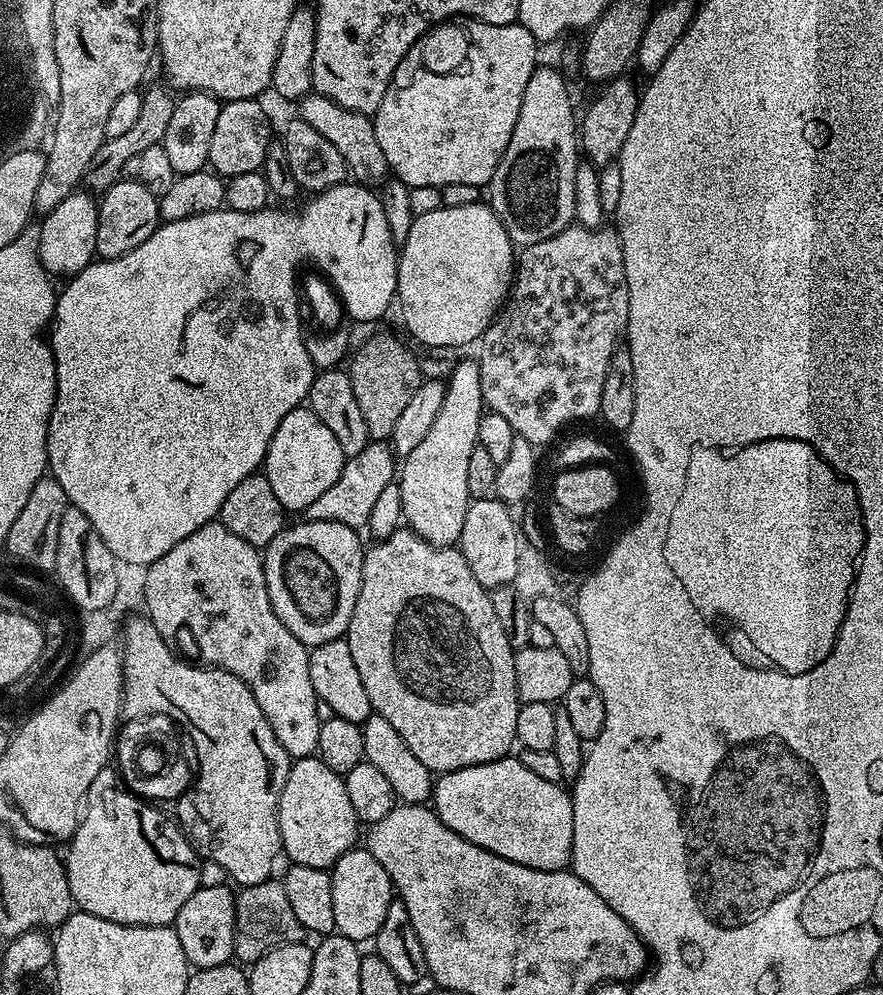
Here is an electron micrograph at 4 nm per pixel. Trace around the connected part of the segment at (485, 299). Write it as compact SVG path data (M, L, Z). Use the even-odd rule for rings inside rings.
M484 202L458 207L441 206L415 217L396 266L398 308L409 332L424 345L454 350L479 341L503 307L515 275L516 250L497 214Z

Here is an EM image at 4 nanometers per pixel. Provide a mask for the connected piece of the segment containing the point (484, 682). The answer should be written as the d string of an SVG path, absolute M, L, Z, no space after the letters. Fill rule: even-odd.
M407 526L397 528L394 534L390 534L386 539L373 543L373 548L369 547L364 553L364 565L362 566L362 582L358 590L358 602L354 602L354 614L348 623L348 630L346 639L350 646L350 654L354 657L354 666L358 666L358 675L362 677L362 686L366 686L366 694L370 694L370 702L372 703L372 711L382 718L386 718L390 725L394 726L398 734L408 747L411 753L415 755L433 774L443 774L445 772L453 772L454 770L462 770L466 766L478 766L486 762L494 762L500 760L513 751L516 744L516 731L518 730L518 710L520 709L520 695L518 694L518 686L516 685L516 675L514 674L514 658L516 652L510 646L510 641L506 638L506 633L502 630L502 622L498 622L498 614L494 610L494 602L490 595L489 589L483 588L478 582L478 578L474 578L474 573L470 571L470 566L466 566L466 558L460 552L459 547L449 546L447 548L437 548L436 545L431 544L429 540L425 540L423 536L419 536L417 532L412 531Z

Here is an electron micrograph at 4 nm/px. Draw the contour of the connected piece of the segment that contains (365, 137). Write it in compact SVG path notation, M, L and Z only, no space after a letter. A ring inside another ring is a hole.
M309 94L303 97L298 107L300 107L298 116L338 148L342 158L345 159L347 171L359 183L365 186L376 186L389 175L390 169L386 162L386 154L382 154L382 146L378 146L376 126L369 117L363 116L360 112L346 110L330 98L319 94Z

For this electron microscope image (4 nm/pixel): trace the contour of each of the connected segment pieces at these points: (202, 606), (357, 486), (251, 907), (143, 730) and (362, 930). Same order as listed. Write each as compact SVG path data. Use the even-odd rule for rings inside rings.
M213 522L194 530L190 538L182 538L174 550L166 550L158 562L147 565L145 572L148 572L144 576L146 615L164 641L175 645L185 657L204 666L226 670L246 682L289 757L313 755L318 746L322 708L310 683L309 649L298 642L298 638L282 626L278 614L274 614L266 590L264 562L257 548L250 542L242 542L238 534L230 534L224 524Z
M369 442L360 453L345 459L342 474L338 474L338 482L334 482L334 486L330 486L330 490L323 492L317 500L310 502L306 509L307 519L342 522L342 526L363 529L382 490L393 484L397 472L398 460L391 447L384 442Z
M269 878L254 886L243 886L236 892L232 954L241 965L251 966L258 958L278 946L302 944L305 940L306 933L302 922L298 922L298 917L294 915L294 910L286 898L284 885L279 879Z
M144 716L125 721L117 733L116 759L118 758L119 763L117 762L117 765L121 777L125 787L141 799L152 802L160 802L156 800L174 800L184 793L187 787L191 787L192 777L190 778L190 770L192 771L192 768L190 764L188 766L182 756L174 731L176 731L175 725L165 716Z
M353 846L349 852L342 854L330 871L336 932L357 942L371 941L378 934L386 918L386 910L390 910L394 899L390 874L382 870L382 862L378 862L378 858L374 858L374 854L370 854L364 846Z

